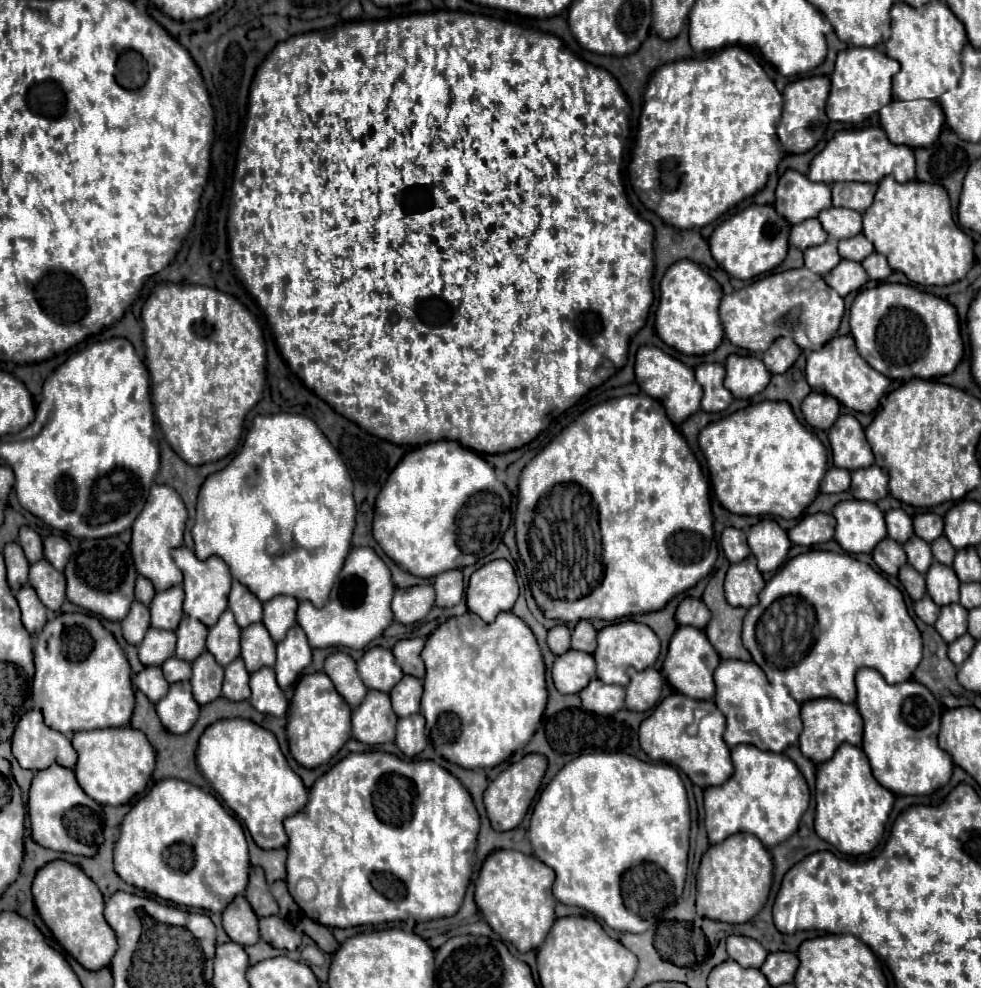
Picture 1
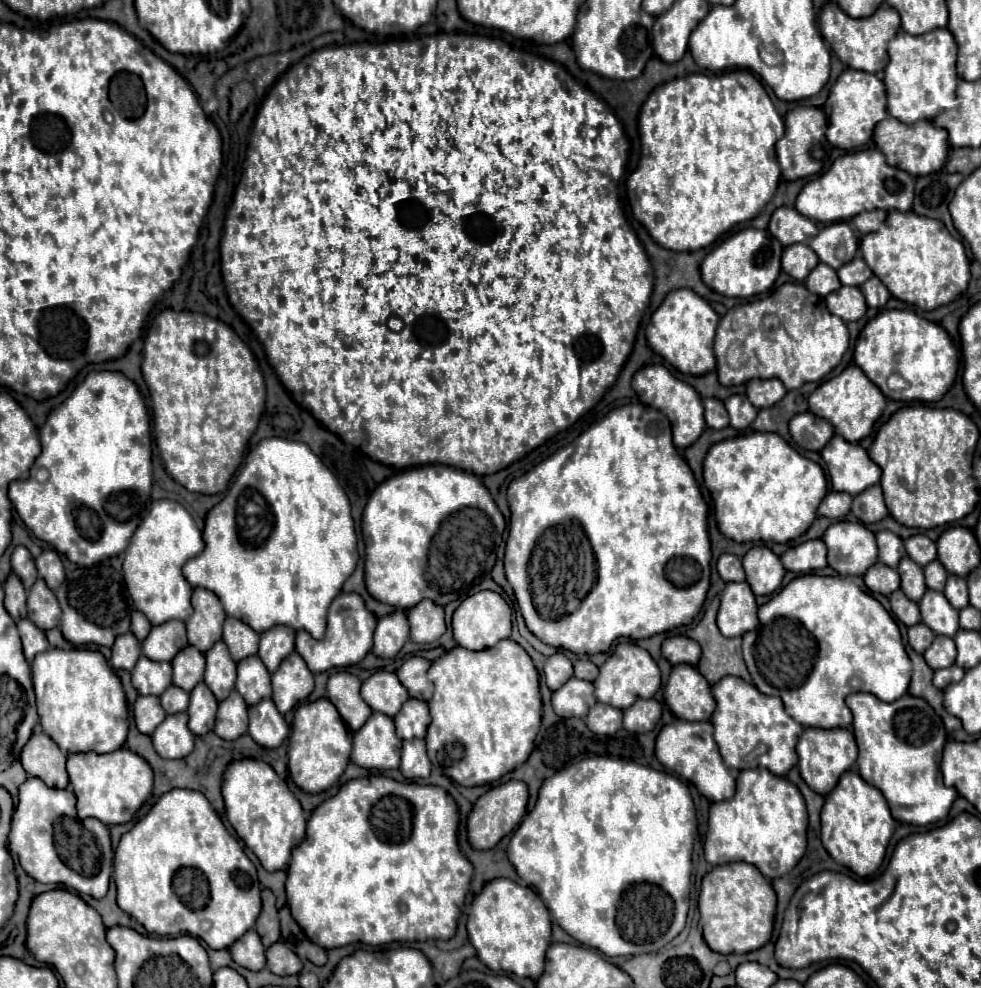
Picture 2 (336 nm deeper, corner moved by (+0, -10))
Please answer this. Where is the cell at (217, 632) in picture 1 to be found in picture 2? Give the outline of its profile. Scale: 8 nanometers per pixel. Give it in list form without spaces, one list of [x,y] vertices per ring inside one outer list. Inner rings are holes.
[[[217,641],[211,651],[205,653],[205,657],[205,683],[213,691],[217,701],[223,701],[235,685],[235,661],[231,659],[223,641]]]

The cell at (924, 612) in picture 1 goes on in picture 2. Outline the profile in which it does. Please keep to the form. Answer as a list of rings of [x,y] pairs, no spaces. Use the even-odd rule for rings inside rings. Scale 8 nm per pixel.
[[[917,623],[915,627],[909,627],[909,633],[907,633],[909,645],[911,645],[917,653],[923,653],[923,651],[933,643],[933,637],[935,637],[935,633],[933,633],[925,623]]]

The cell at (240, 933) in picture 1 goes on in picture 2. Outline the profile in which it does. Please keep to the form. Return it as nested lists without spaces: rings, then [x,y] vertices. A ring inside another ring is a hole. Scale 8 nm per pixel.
[[[247,931],[243,939],[237,939],[231,947],[231,957],[237,965],[251,969],[251,971],[261,971],[265,967],[265,947],[257,935],[257,931]]]

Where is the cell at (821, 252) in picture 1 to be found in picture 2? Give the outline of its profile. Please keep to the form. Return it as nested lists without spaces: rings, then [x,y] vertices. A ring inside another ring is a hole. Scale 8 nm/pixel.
[[[819,263],[805,279],[805,287],[809,291],[813,291],[815,295],[825,297],[831,291],[837,291],[841,287],[841,283],[839,283],[837,271],[833,267],[827,267],[827,263]]]

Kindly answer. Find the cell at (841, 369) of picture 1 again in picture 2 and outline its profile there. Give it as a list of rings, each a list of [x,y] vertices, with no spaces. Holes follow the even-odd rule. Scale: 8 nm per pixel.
[[[857,365],[845,367],[837,377],[823,381],[811,395],[809,395],[809,411],[827,419],[837,435],[843,435],[851,443],[859,443],[863,437],[867,437],[875,425],[875,421],[881,417],[885,409],[885,395],[875,387],[867,375]]]

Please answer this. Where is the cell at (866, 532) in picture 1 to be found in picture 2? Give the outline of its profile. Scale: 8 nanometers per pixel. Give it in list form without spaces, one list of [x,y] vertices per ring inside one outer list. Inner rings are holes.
[[[833,523],[827,527],[823,541],[829,551],[829,565],[839,575],[865,575],[877,561],[875,535],[863,523]]]

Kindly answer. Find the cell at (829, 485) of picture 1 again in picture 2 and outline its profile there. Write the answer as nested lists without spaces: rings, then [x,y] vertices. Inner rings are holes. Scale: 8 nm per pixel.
[[[829,491],[823,499],[823,503],[819,505],[819,515],[823,517],[829,517],[829,519],[837,519],[837,517],[843,517],[849,513],[851,509],[851,501],[853,497],[847,495],[847,493],[839,493],[839,491]]]

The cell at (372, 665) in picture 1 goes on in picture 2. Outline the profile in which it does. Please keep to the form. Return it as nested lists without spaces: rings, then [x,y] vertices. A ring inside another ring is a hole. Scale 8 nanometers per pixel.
[[[377,671],[365,679],[361,685],[361,695],[373,711],[385,713],[389,717],[395,717],[399,707],[409,699],[407,689],[399,683],[397,675],[389,671]]]

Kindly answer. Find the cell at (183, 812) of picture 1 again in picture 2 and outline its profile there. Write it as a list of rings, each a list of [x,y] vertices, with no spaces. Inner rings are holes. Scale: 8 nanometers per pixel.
[[[167,791],[143,819],[121,837],[113,863],[119,907],[135,917],[149,933],[171,937],[187,933],[201,937],[211,949],[227,949],[255,925],[261,911],[261,885],[257,889],[255,865],[199,791]]]

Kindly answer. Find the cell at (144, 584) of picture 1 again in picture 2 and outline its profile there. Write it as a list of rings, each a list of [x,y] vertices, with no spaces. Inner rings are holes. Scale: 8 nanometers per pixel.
[[[133,611],[133,615],[131,615],[131,633],[133,633],[137,639],[143,641],[143,639],[147,637],[149,629],[151,629],[149,619],[147,619],[141,611]]]

